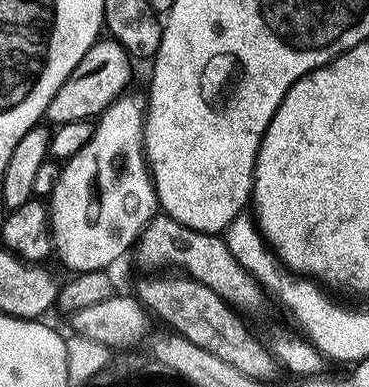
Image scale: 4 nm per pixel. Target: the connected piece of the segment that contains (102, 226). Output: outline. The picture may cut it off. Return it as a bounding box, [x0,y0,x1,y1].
[49,92,161,274]

